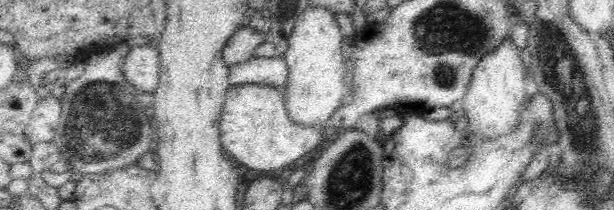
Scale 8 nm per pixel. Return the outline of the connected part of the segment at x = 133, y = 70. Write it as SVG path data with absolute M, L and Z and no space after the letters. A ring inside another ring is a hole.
M136 46L124 56L122 75L140 93L153 93L159 84L160 60L153 47Z

